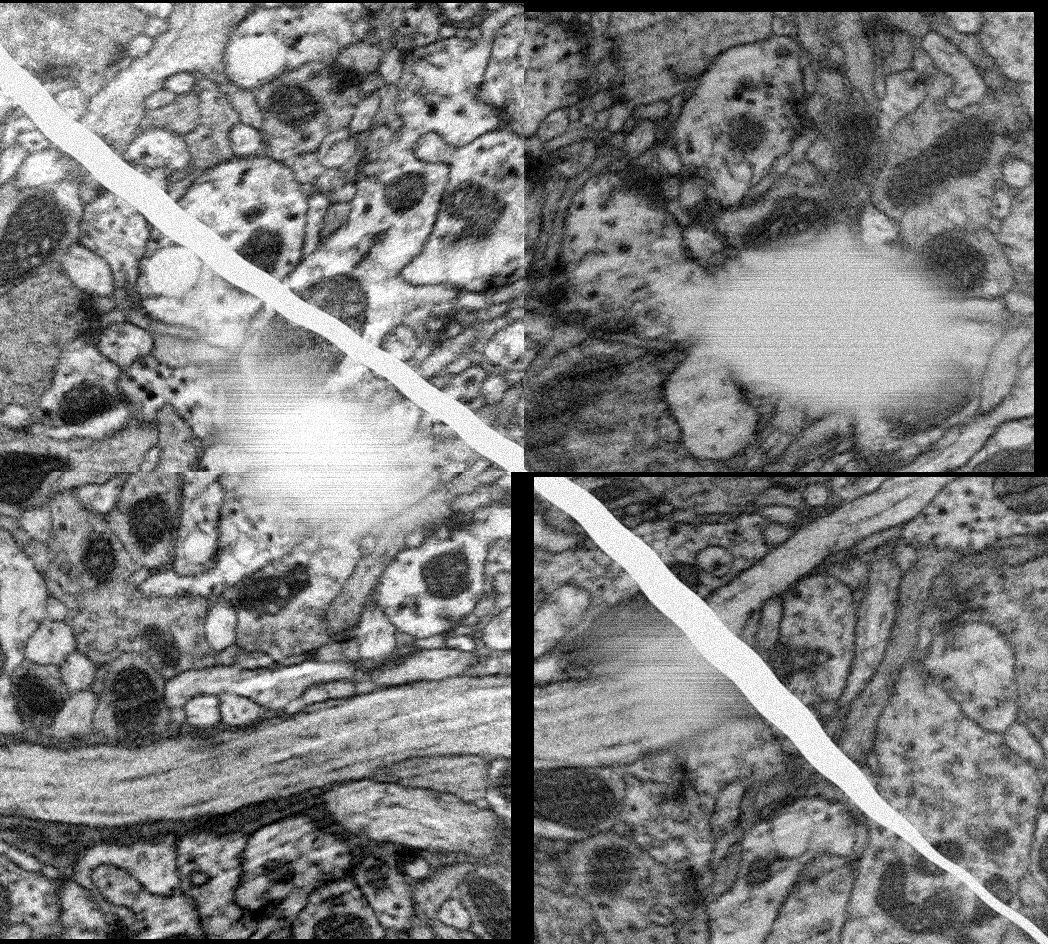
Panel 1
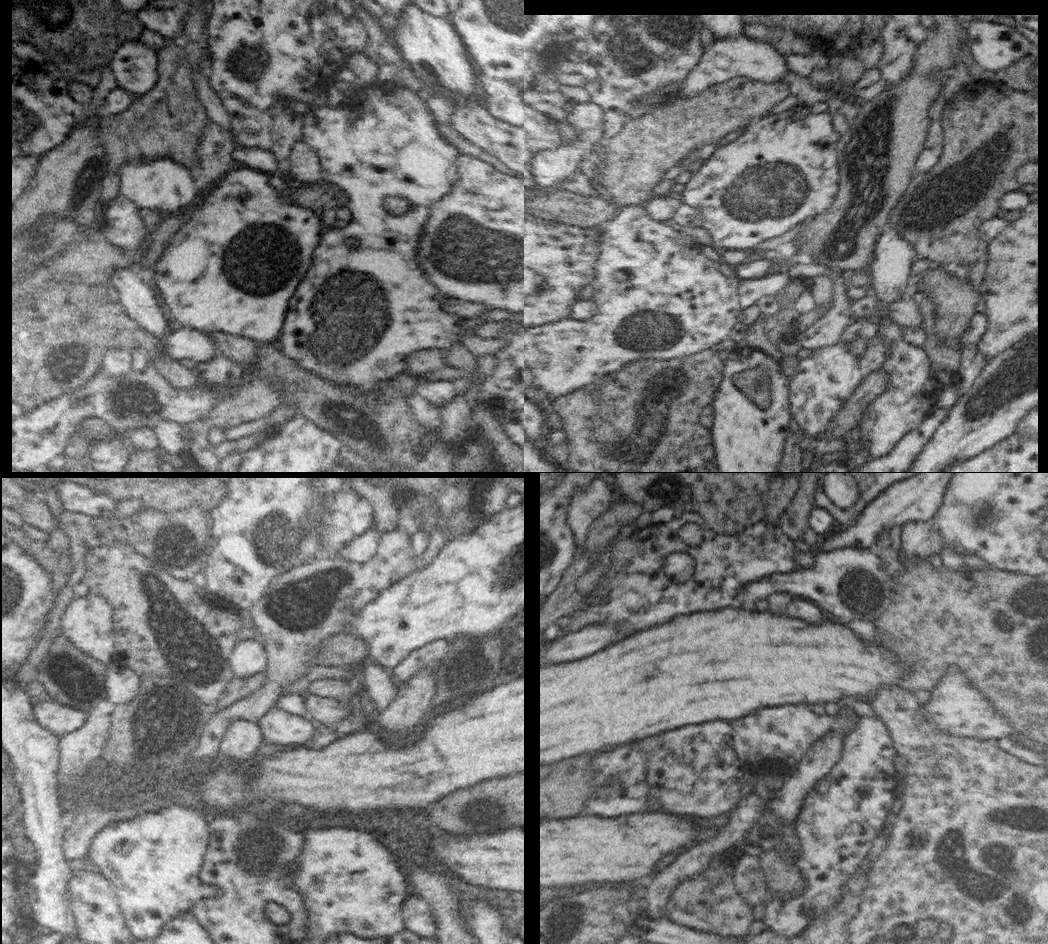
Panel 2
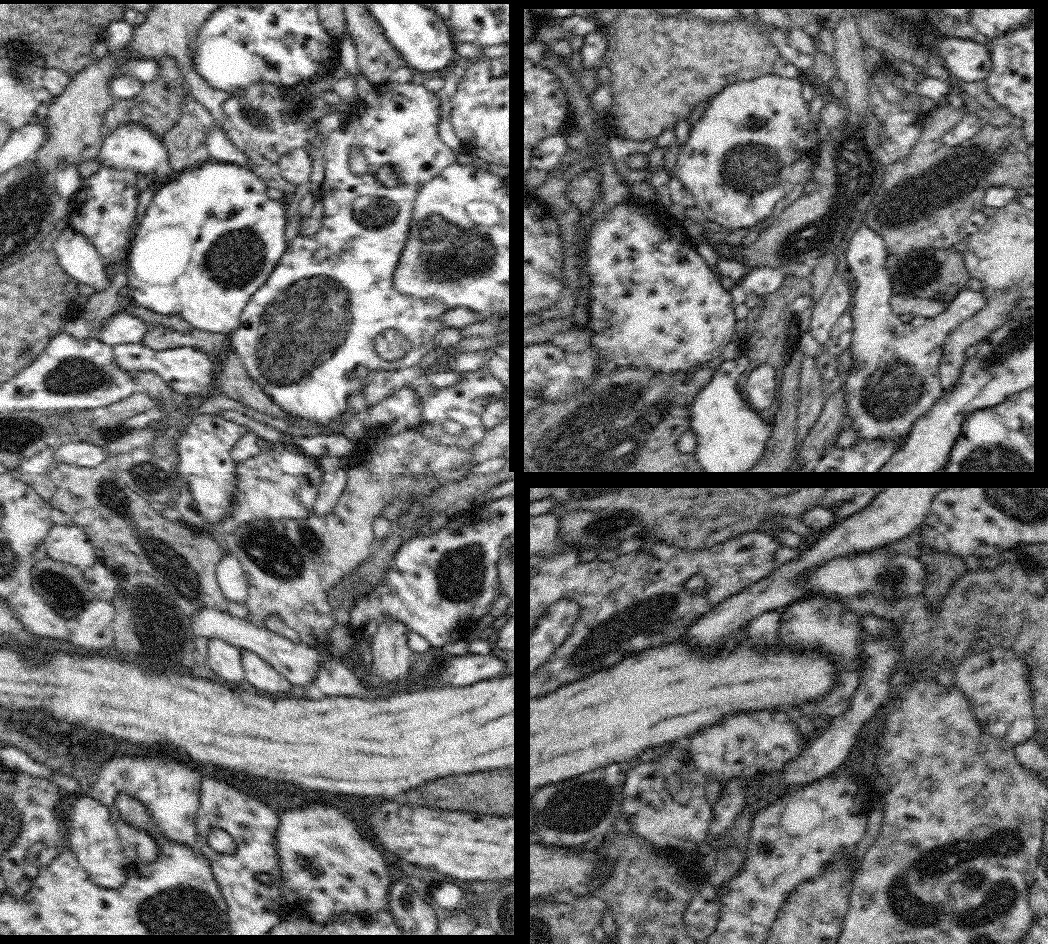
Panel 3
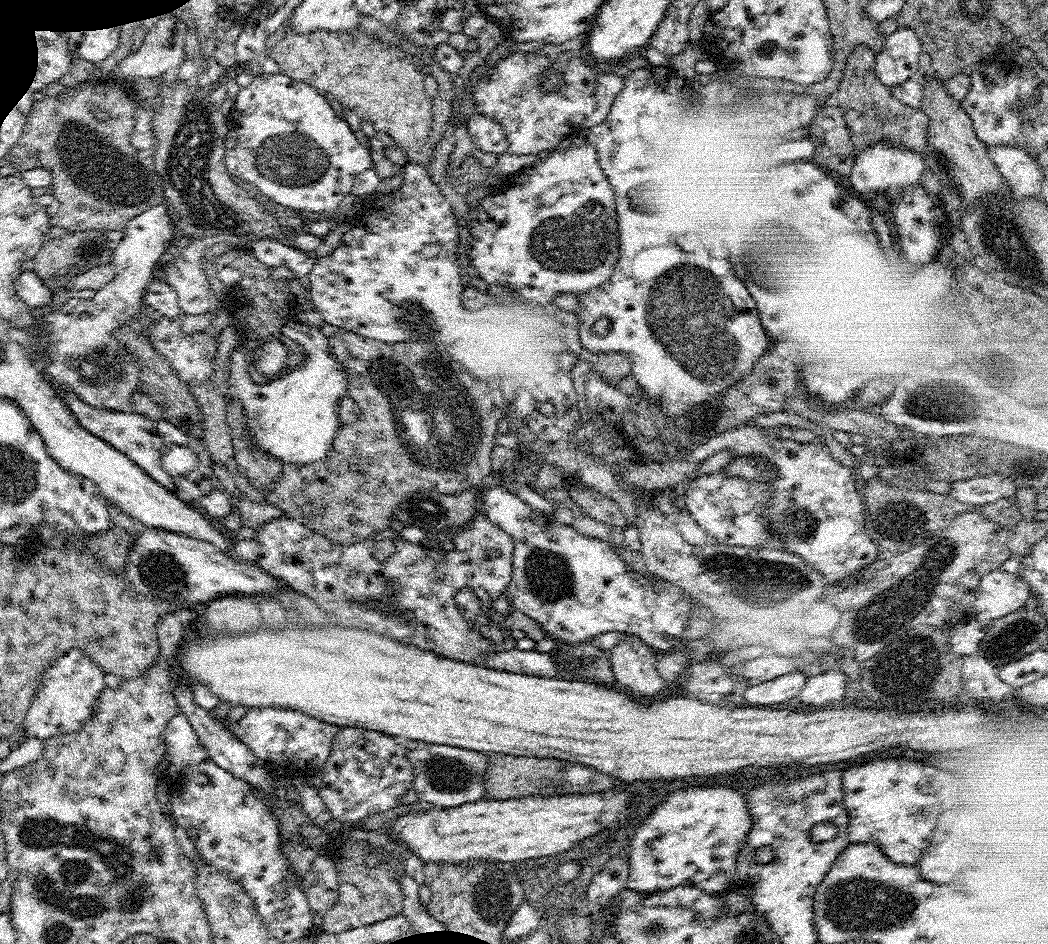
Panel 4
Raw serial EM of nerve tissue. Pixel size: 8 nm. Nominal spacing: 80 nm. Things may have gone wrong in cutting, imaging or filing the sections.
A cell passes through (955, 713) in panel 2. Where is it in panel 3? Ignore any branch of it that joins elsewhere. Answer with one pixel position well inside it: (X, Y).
(1001, 690)

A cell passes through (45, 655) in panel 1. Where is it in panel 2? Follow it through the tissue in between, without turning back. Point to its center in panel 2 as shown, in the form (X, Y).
(88, 620)

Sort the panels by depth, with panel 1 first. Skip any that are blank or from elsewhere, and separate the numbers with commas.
1, 3, 4, 2

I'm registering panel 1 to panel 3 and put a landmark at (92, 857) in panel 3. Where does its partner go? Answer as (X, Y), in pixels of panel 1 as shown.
(77, 934)

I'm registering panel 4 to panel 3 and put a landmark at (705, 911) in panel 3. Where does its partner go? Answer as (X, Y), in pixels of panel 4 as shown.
(324, 885)

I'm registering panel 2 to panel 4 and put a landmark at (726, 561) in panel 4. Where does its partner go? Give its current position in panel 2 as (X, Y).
(338, 576)

